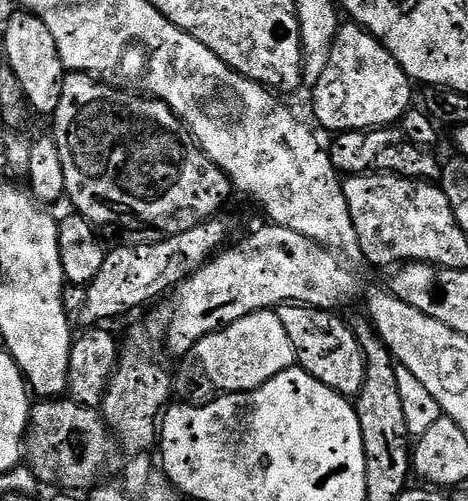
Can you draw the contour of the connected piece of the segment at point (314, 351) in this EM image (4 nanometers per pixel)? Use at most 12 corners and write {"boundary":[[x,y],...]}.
{"boundary":[[290,302],[277,314],[298,366],[358,396],[365,357],[352,324]]}

